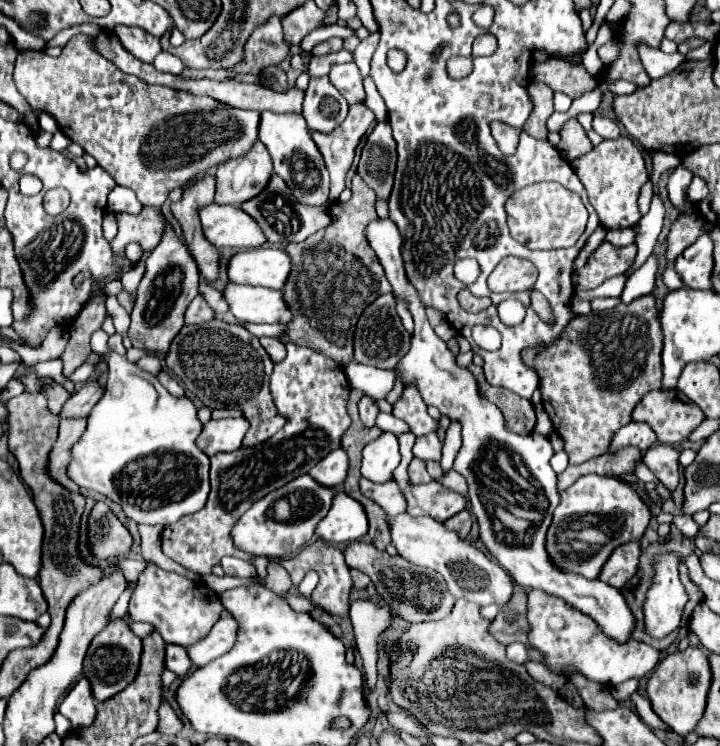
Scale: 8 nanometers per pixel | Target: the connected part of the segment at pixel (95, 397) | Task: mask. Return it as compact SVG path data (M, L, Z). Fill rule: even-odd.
M88 380L86 386L80 392L74 392L62 406L58 418L86 418L90 414L90 408L102 398L104 390L98 386L96 380Z

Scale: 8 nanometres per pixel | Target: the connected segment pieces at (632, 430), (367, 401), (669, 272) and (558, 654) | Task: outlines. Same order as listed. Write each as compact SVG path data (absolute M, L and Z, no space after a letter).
M628 424L614 434L614 438L610 440L608 452L616 452L622 446L636 446L642 452L646 452L654 442L656 442L656 436L650 434L648 424Z
M364 396L364 398L358 402L358 410L360 410L360 420L364 422L366 428L376 426L378 408L376 408L376 404L374 404L374 400L372 400L370 396Z
M666 268L666 270L662 272L662 280L664 280L664 284L666 284L668 290L682 288L682 280L680 280L680 276L678 276L672 268Z
M530 590L528 606L527 620L532 626L528 633L529 642L546 654L546 666L558 674L580 670L588 680L616 686L624 680L646 676L660 658L660 652L644 642L630 640L628 644L618 644L610 640L598 630L594 620L568 606L562 598Z

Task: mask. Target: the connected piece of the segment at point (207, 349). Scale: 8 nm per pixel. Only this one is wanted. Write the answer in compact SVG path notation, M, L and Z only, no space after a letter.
M212 320L200 326L184 326L170 344L166 368L184 384L188 394L210 410L236 408L244 414L250 422L250 430L243 438L243 447L266 442L286 424L286 420L276 412L270 396L272 360L262 350L258 338L240 324Z

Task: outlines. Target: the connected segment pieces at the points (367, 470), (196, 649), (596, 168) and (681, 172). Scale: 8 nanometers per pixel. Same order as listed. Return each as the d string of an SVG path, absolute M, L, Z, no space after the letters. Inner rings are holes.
M384 432L380 438L366 444L362 452L362 476L376 484L392 480L392 474L398 464L400 464L398 440L390 432Z
M222 612L220 620L212 626L208 636L188 646L188 658L192 660L192 664L204 666L214 658L226 654L234 646L236 630L238 630L238 624L234 624L234 618L228 612Z
M620 136L616 140L604 140L602 144L594 146L592 152L576 158L570 162L572 170L584 184L590 204L596 210L600 224L608 230L620 230L620 228L632 228L640 220L640 210L638 210L638 194L640 188L648 182L648 172L644 166L642 152L638 146L628 138Z
M680 162L672 174L670 174L670 182L668 182L668 194L672 204L680 210L680 212L690 212L690 208L686 208L686 188L692 180L692 172Z

